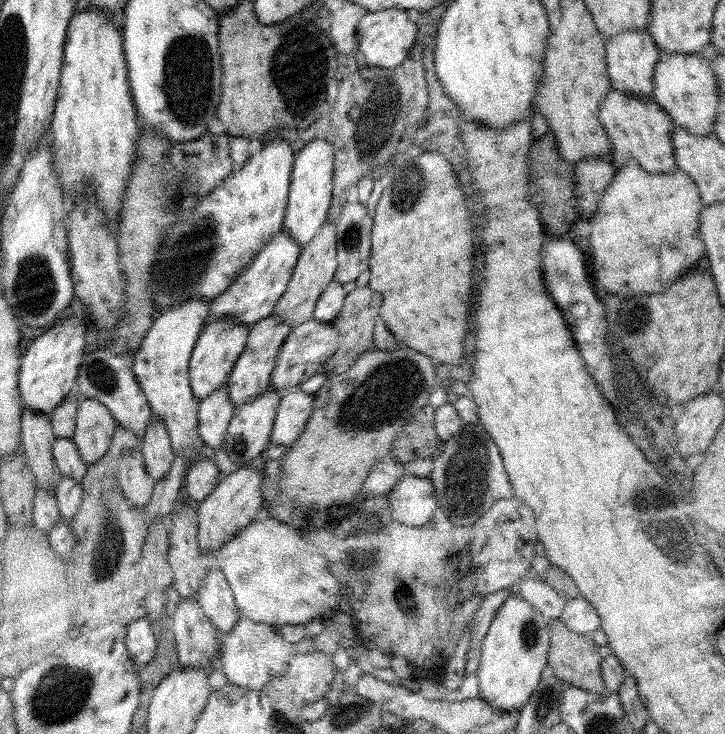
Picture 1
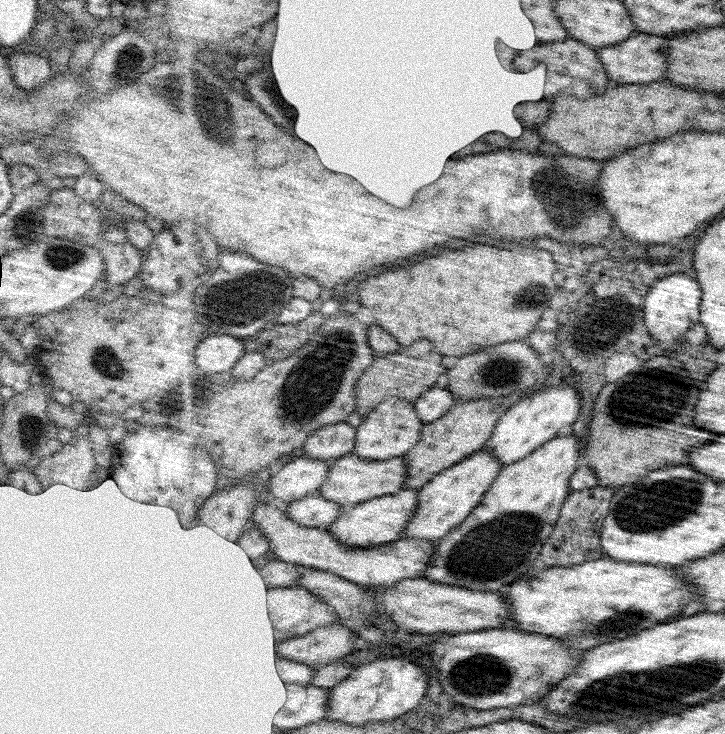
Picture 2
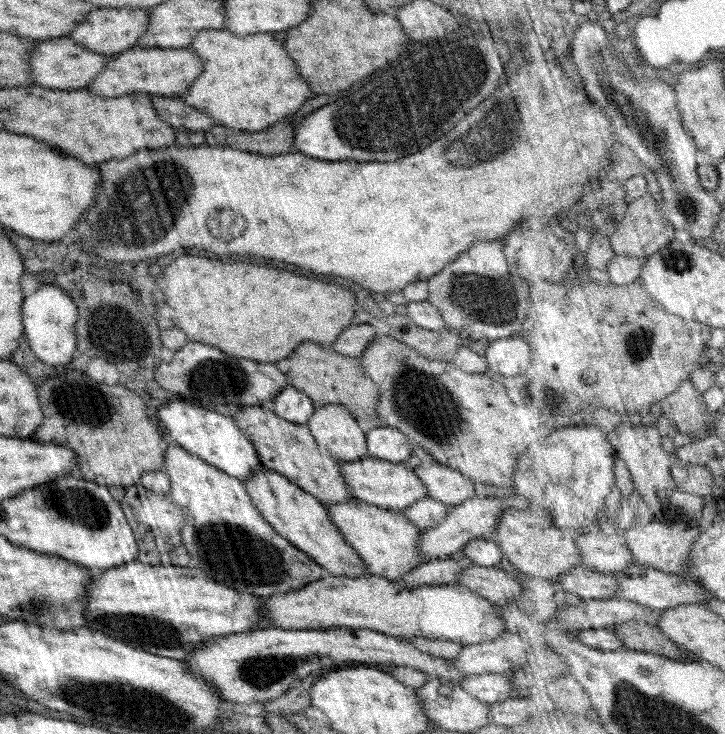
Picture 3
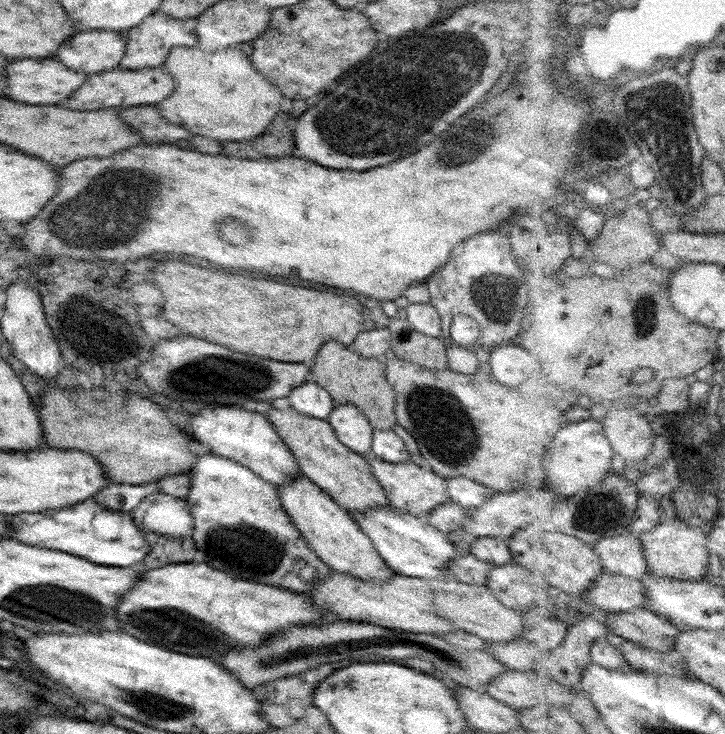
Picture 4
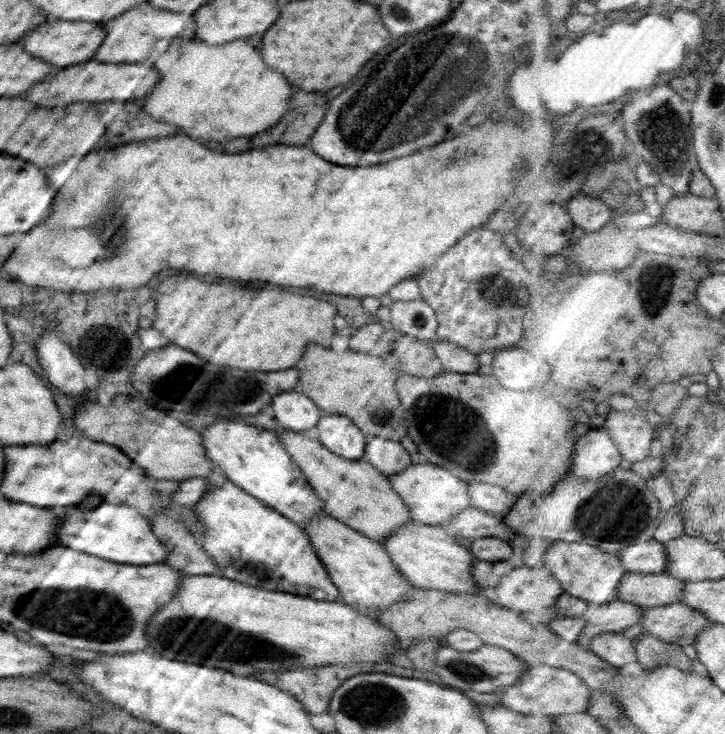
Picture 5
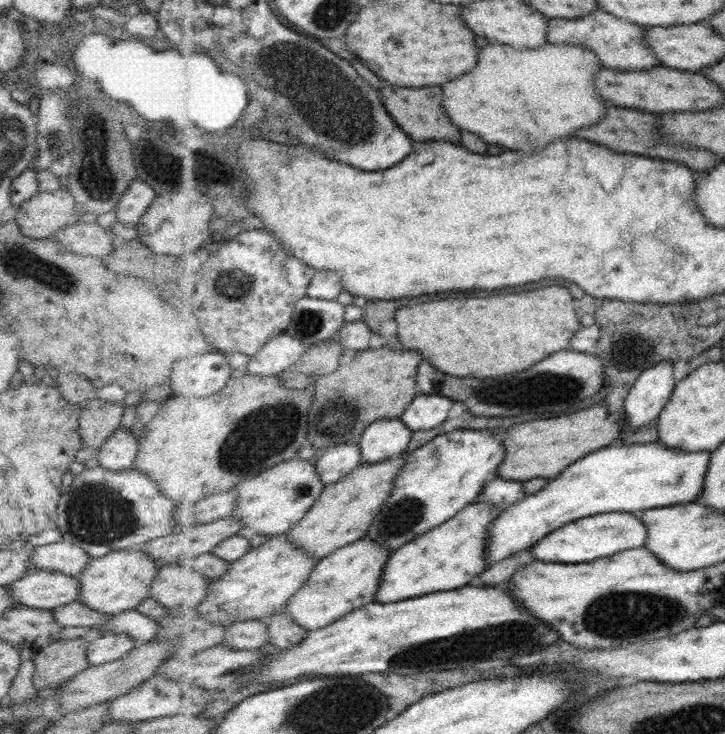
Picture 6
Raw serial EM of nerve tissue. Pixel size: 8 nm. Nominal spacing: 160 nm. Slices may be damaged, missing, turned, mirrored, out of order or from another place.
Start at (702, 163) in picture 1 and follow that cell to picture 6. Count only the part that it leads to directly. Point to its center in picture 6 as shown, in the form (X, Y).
(619, 45)

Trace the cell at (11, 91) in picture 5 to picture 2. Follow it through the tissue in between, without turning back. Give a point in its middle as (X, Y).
(641, 59)

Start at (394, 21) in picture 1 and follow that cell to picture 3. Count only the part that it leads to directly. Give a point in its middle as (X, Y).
(49, 318)

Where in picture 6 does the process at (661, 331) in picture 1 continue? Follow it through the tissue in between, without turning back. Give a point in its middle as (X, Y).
(412, 42)

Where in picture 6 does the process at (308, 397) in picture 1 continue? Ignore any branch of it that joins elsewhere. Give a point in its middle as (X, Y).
(335, 463)

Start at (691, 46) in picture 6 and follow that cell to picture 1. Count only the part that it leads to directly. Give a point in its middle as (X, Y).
(685, 86)

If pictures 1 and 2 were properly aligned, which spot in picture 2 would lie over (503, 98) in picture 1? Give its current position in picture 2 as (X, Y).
(592, 182)

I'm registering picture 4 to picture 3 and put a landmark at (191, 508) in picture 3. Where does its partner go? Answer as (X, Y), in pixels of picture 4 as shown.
(193, 502)

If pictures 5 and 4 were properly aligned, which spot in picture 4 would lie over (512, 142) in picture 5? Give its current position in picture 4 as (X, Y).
(508, 137)

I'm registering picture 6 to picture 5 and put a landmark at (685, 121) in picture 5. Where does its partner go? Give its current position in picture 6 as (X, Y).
(39, 121)

